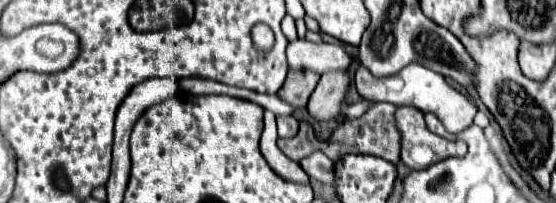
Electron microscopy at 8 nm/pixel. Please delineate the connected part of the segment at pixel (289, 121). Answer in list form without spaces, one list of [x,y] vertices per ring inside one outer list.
[[[278,116],[278,136],[290,138],[298,132],[298,120],[294,116]]]

